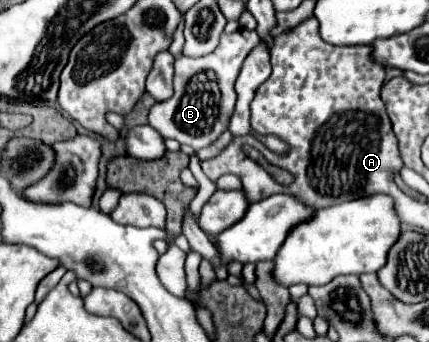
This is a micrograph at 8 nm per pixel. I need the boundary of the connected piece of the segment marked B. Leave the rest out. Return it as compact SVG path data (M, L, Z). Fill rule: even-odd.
M239 29L231 35L223 33L217 49L205 57L179 57L175 61L175 77L173 87L175 93L171 99L157 101L149 109L149 125L159 131L163 137L177 139L183 145L193 147L195 151L211 145L225 129L235 107L235 79L241 71L241 65L247 53L259 43L259 35L255 31Z

